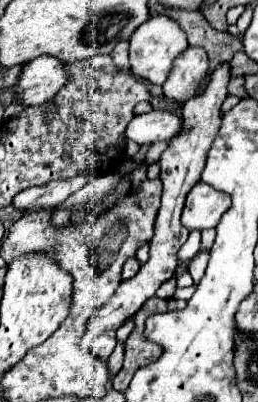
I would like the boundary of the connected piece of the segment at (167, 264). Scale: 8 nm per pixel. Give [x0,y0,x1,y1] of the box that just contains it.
[89,63,229,335]

